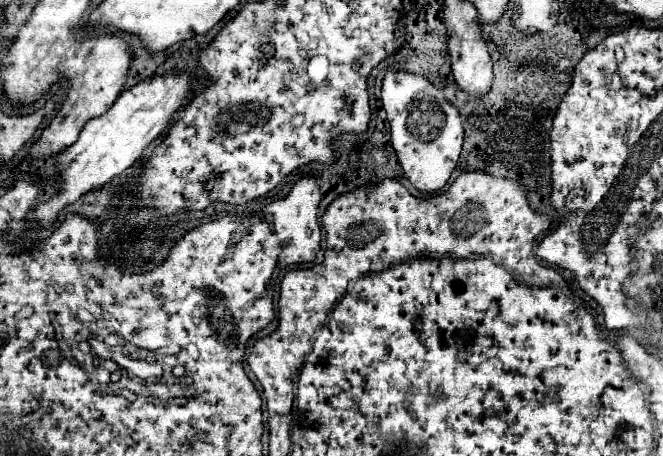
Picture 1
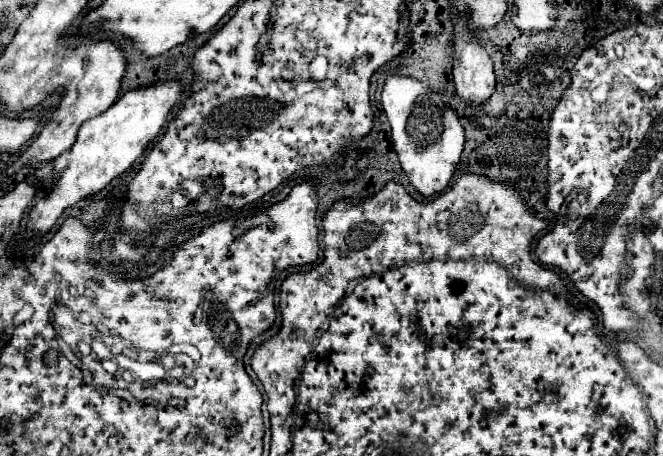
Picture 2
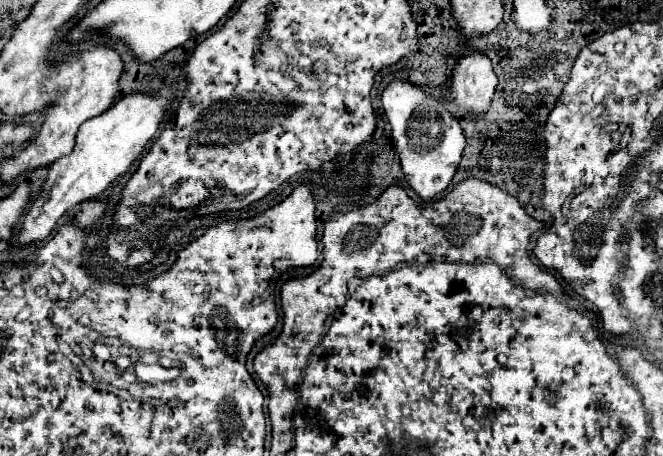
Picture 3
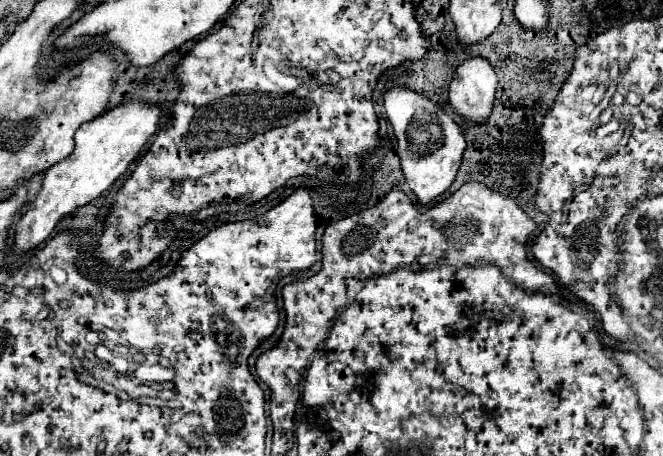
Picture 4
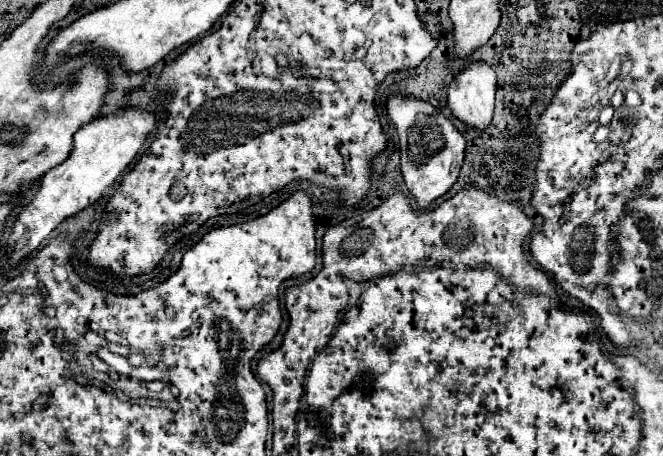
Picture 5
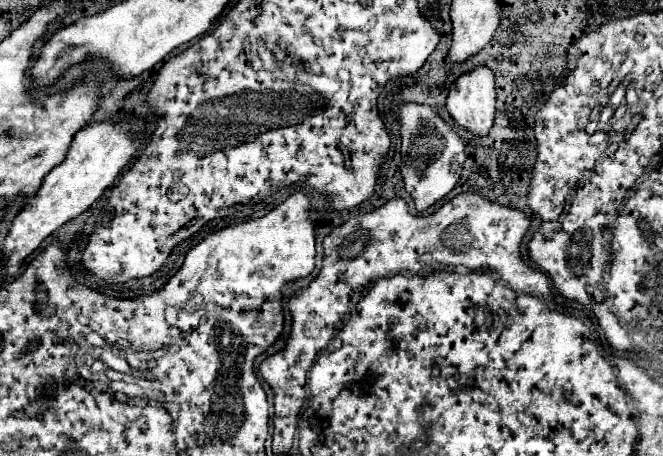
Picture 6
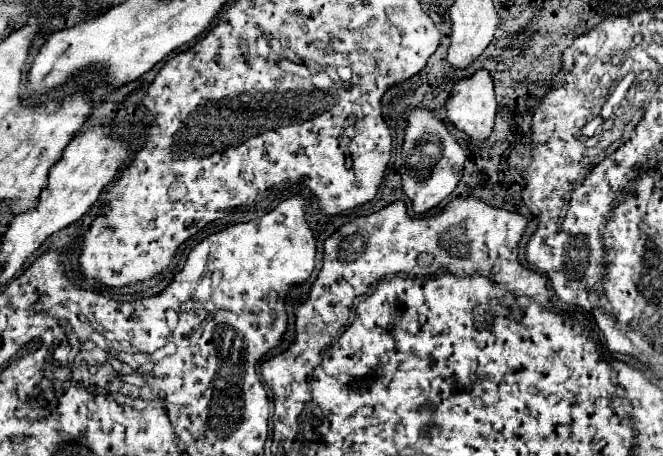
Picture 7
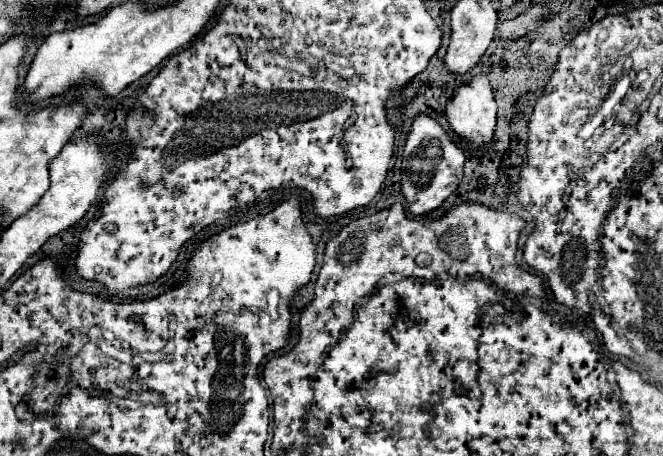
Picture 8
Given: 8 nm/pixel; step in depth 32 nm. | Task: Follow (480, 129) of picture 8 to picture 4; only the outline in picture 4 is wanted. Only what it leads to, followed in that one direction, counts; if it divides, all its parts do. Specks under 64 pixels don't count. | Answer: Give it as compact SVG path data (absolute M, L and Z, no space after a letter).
M470 56L454 72L454 80L450 84L450 104L464 118L484 122L492 110L496 84L496 74L490 62L482 56Z

